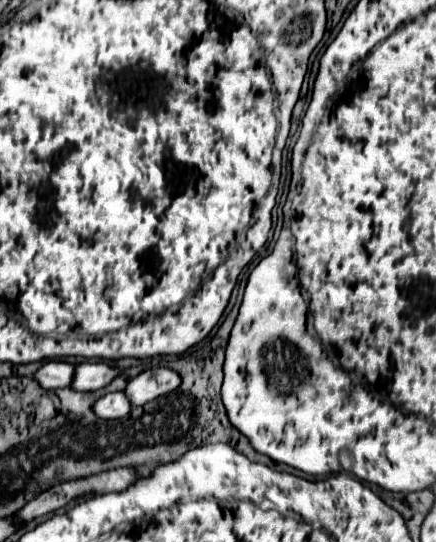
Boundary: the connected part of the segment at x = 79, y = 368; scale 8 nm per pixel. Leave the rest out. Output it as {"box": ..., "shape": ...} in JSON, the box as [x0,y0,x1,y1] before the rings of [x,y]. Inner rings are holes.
{"box":[69,362,119,392],"shape":[[[83,362],[83,364],[75,366],[73,380],[71,380],[69,388],[77,390],[77,392],[99,390],[99,388],[107,386],[117,374],[119,374],[119,370],[109,368],[103,362]]]}

